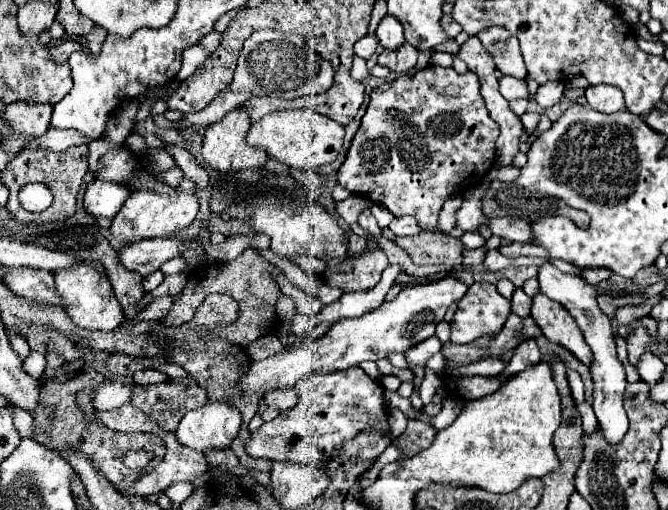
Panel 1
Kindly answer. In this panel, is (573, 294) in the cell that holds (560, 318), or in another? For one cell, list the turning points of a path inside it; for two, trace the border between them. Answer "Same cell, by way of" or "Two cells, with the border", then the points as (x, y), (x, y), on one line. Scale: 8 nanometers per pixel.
Two cells, with the border (541, 292), (568, 310), (573, 320), (576, 320), (580, 329), (584, 332), (586, 343), (589, 346)

